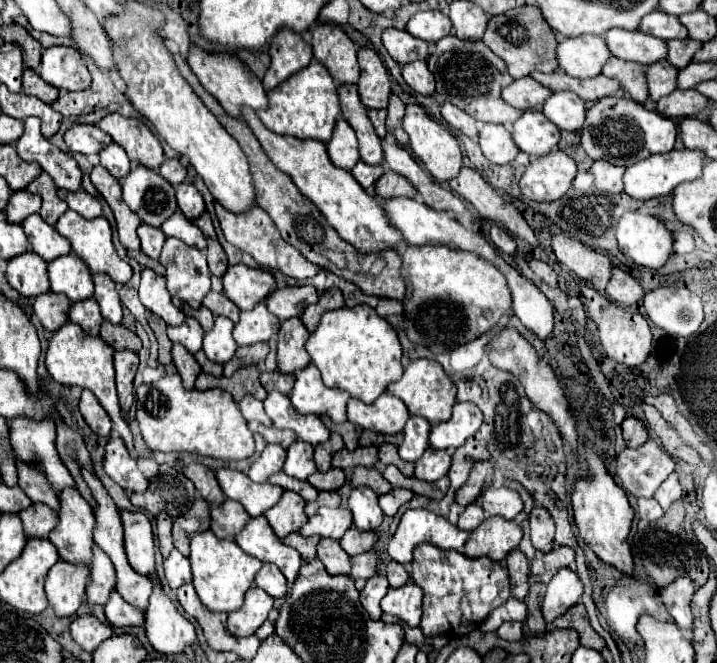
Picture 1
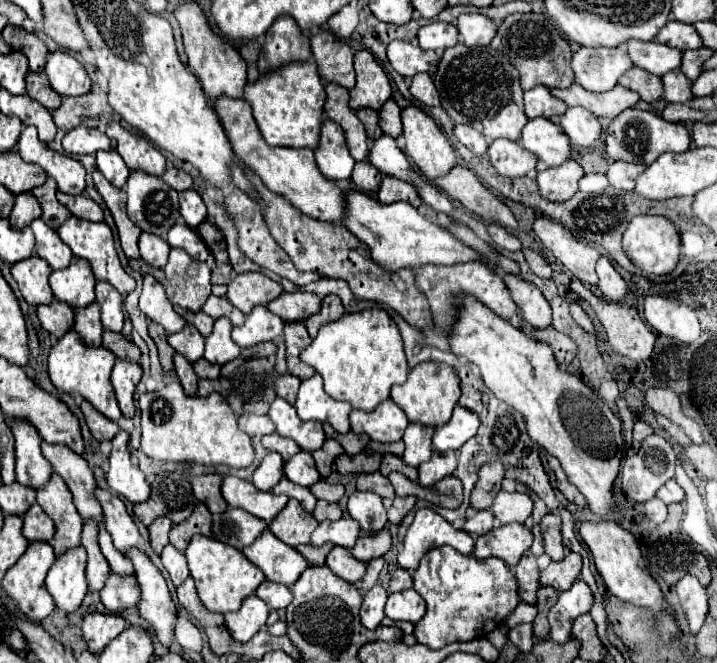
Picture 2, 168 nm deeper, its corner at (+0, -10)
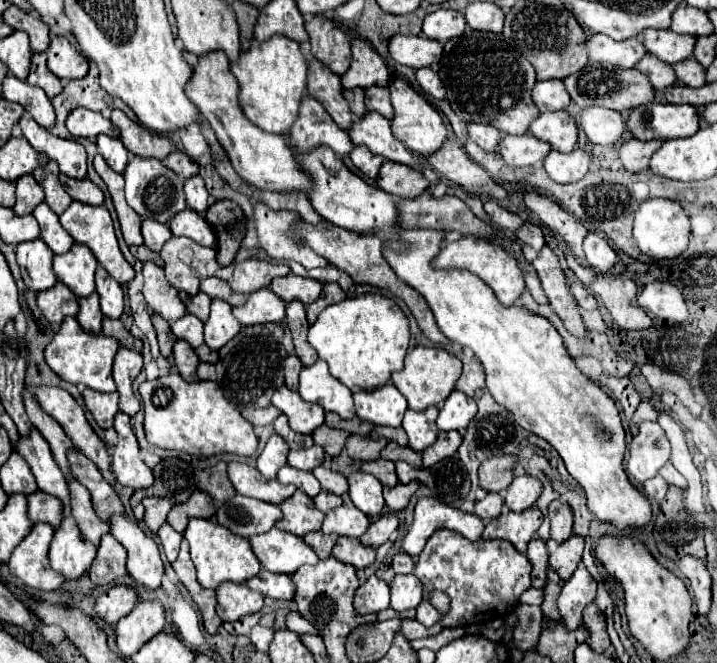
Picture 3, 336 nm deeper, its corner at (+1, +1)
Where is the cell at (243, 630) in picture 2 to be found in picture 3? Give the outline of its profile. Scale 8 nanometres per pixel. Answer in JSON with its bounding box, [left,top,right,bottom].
[217,583,263,621]

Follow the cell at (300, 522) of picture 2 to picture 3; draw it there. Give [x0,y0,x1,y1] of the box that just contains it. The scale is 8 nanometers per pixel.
[275,489,325,537]

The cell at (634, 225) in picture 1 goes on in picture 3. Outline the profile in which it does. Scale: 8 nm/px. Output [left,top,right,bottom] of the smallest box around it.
[633,199,689,259]

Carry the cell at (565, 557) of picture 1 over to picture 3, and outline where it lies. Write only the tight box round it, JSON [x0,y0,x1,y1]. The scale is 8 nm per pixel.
[549,535,583,581]

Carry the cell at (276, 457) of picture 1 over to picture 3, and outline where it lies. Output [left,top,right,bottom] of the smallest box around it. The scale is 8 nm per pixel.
[257,435,287,479]

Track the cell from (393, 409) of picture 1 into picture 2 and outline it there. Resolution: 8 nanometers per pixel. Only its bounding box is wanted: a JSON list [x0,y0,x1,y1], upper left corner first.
[350,400,408,442]

